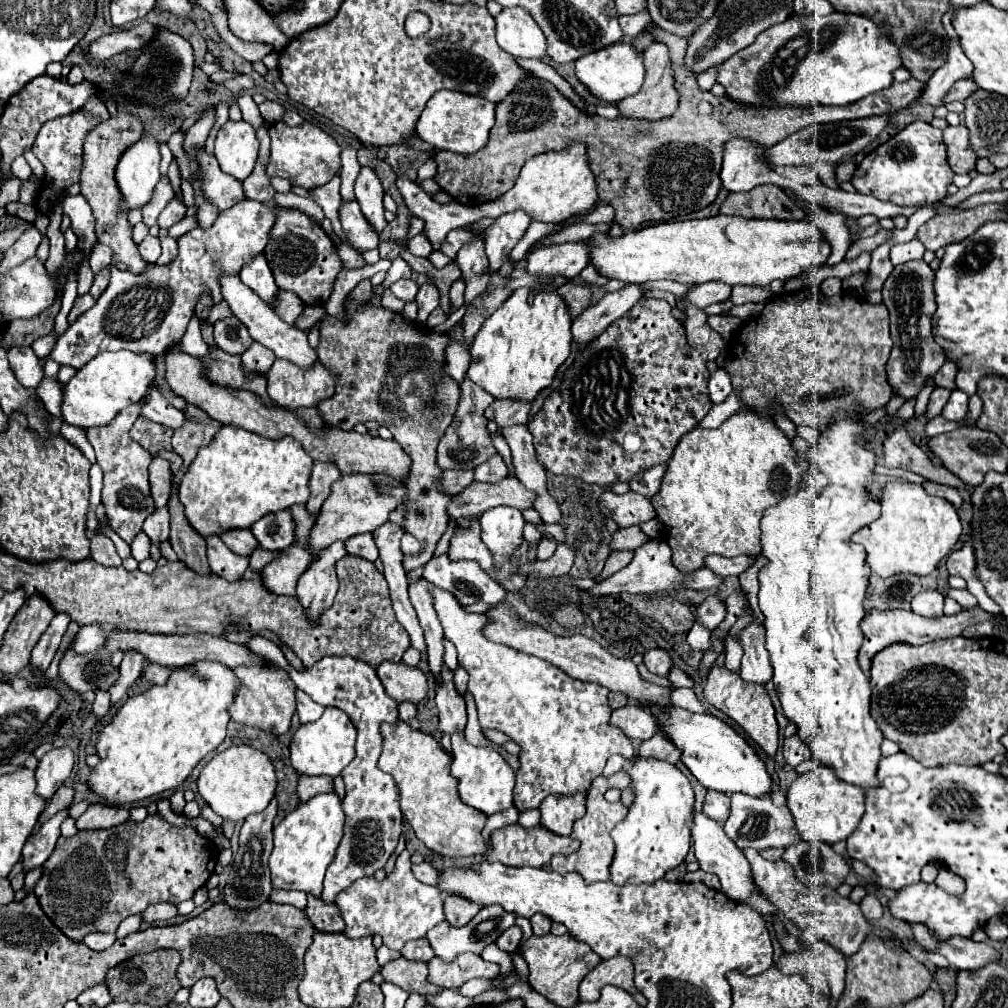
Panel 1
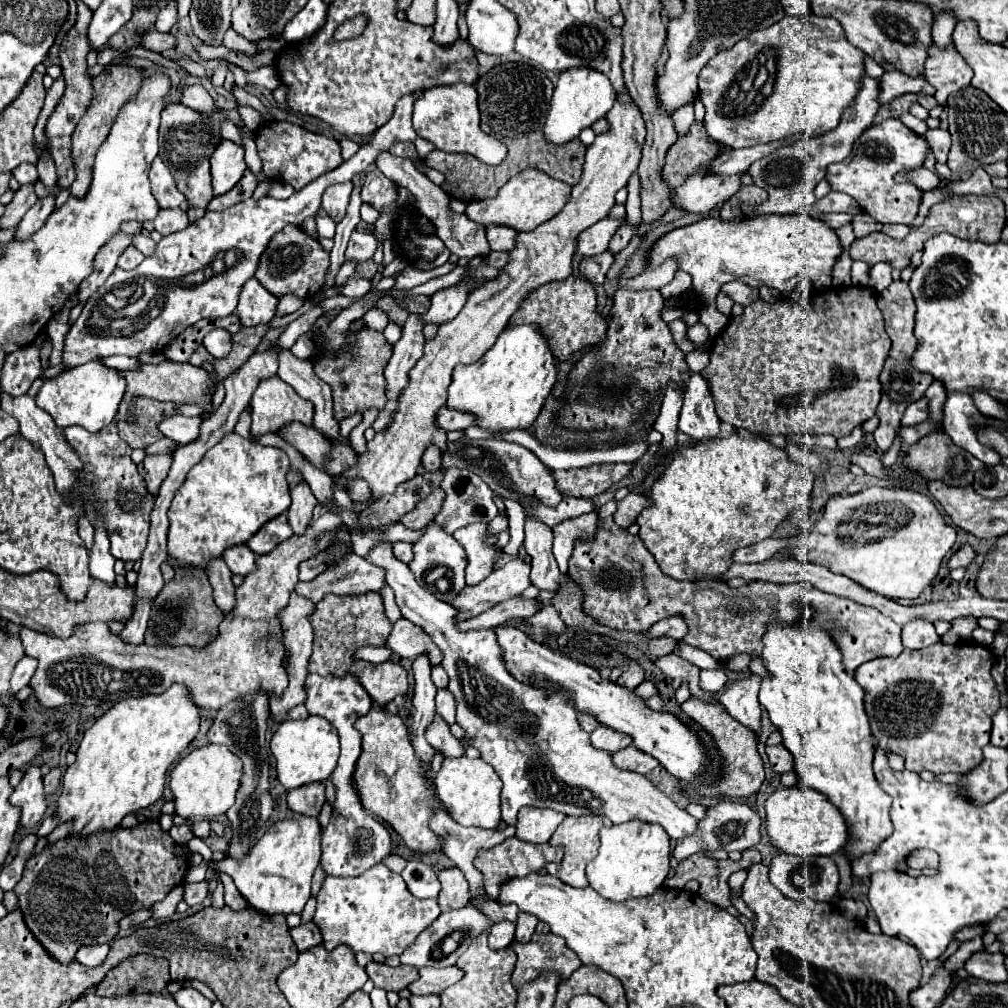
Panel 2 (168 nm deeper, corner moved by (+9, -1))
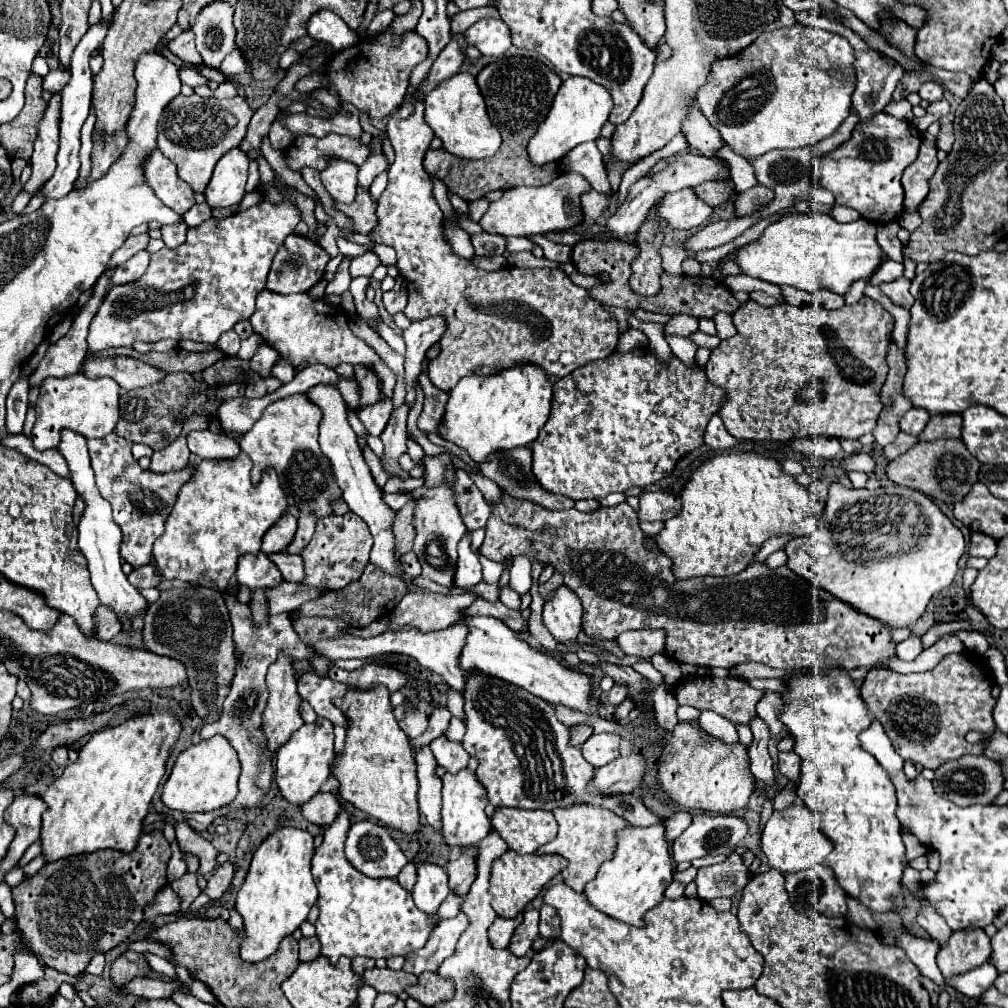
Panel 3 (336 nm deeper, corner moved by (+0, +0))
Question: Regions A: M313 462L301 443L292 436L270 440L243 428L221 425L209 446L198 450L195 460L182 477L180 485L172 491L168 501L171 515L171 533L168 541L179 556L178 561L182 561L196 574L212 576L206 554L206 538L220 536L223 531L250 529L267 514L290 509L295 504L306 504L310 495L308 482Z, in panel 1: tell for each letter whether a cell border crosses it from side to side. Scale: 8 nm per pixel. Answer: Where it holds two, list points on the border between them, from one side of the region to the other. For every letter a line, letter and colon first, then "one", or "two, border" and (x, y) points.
A: two, border (176, 489), (178, 501), (182, 506), (186, 521), (205, 539)

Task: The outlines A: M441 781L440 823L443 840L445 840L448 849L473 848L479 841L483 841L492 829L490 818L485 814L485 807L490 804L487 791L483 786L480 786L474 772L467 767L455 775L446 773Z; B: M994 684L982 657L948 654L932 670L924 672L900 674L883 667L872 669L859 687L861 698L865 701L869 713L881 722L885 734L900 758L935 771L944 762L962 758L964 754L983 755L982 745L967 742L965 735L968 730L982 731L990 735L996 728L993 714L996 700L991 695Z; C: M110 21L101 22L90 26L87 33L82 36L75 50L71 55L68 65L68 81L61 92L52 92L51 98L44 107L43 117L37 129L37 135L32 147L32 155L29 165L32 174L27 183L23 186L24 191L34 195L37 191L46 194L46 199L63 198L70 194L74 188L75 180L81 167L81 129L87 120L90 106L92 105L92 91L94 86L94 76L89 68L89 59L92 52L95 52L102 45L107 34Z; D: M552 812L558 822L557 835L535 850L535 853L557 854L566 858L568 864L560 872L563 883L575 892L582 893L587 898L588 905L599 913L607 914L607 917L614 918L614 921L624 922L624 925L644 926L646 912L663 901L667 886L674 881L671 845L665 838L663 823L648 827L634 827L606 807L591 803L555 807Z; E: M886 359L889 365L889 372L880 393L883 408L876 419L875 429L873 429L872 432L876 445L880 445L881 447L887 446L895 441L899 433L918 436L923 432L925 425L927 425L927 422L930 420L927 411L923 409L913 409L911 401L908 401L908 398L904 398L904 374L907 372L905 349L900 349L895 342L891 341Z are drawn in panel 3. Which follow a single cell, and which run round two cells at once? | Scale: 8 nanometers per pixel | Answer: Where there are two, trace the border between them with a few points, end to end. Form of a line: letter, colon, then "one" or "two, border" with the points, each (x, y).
A: one
B: one
C: two, border (60, 93), (59, 146), (55, 157), (55, 167), (41, 189)
D: two, border (630, 825), (617, 834), (613, 856), (598, 868), (595, 876), (581, 890), (582, 892)
E: two, border (912, 407), (898, 420), (900, 432)

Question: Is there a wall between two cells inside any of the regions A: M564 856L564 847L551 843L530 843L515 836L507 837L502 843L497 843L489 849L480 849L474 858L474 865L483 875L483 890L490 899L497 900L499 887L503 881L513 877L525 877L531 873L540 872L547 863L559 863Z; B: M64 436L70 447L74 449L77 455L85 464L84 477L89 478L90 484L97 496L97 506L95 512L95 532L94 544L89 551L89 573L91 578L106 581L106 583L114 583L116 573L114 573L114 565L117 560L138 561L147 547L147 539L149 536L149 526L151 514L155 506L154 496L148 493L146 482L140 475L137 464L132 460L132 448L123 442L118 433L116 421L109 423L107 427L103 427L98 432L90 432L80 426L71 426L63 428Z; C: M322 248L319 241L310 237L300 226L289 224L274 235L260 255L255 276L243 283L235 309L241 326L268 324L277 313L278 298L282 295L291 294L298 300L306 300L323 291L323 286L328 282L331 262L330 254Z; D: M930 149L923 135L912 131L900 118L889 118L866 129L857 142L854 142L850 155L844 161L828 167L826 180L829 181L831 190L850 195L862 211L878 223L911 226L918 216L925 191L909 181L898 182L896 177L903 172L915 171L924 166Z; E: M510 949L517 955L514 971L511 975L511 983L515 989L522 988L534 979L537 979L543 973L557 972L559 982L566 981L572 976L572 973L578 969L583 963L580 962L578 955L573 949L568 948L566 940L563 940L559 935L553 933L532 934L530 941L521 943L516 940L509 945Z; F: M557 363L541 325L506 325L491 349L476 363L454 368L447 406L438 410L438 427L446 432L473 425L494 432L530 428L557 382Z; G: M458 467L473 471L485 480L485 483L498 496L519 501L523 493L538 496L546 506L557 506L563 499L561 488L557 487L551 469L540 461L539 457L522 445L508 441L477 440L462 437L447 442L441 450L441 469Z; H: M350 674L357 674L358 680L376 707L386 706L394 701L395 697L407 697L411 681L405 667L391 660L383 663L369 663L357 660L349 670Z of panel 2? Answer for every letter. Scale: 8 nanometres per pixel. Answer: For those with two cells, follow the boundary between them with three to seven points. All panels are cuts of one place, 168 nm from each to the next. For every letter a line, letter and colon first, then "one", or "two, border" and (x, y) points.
A: one
B: two, border (96, 510), (109, 541), (109, 551), (117, 559)
C: two, border (255, 275), (255, 278), (277, 298)
D: one
E: one
F: two, border (447, 406), (471, 412), (476, 418), (476, 425)
G: one
H: one

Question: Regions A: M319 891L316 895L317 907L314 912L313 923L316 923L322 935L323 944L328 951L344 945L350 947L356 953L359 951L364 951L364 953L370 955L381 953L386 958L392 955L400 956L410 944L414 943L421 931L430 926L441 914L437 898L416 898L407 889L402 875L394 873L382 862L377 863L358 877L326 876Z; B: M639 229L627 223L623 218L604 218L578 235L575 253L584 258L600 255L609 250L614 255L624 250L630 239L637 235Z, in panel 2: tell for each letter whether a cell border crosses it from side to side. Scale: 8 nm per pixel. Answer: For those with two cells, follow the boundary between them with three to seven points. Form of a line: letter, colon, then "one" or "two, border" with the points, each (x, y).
A: one
B: two, border (624, 219), (610, 237), (608, 249)

